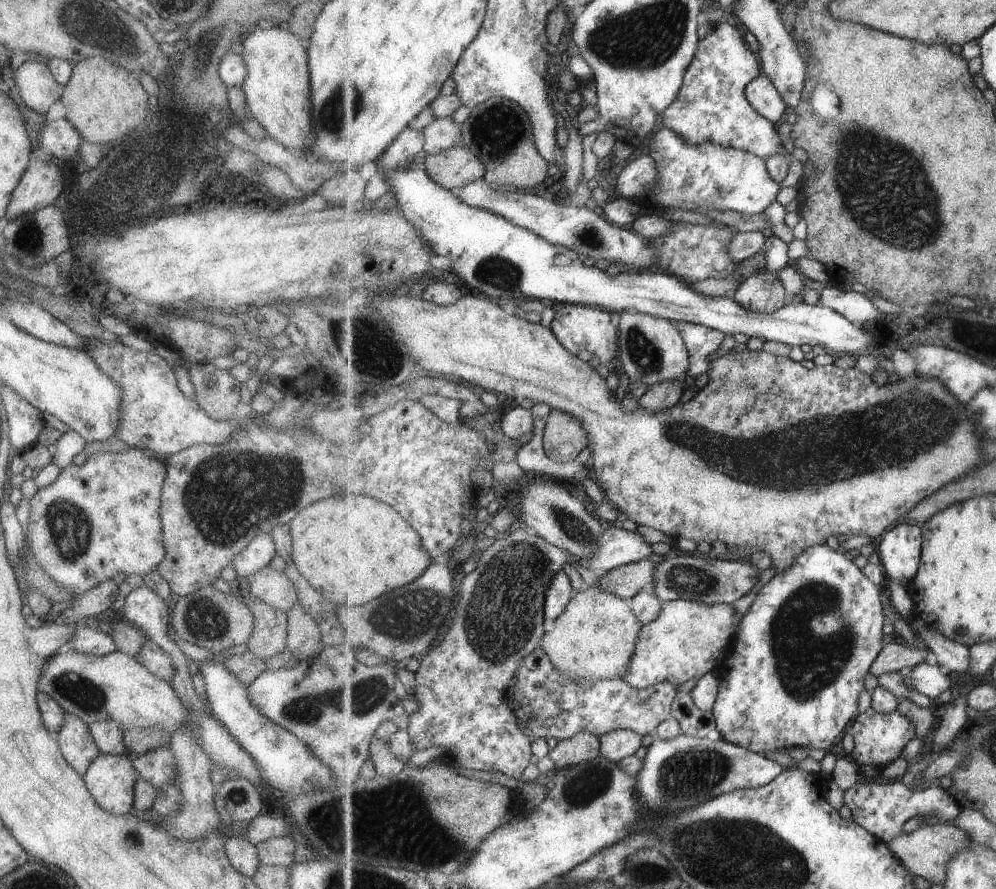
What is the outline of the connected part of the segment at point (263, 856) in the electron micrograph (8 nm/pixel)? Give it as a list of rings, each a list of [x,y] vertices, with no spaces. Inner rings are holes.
[[[291,835],[271,837],[254,844],[261,865],[290,867],[294,863],[296,843]]]

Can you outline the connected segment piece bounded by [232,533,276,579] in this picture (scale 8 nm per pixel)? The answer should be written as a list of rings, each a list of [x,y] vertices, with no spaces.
[[[270,533],[257,534],[245,550],[241,550],[237,556],[233,557],[232,565],[237,577],[251,578],[257,570],[269,565],[269,561],[275,554]]]

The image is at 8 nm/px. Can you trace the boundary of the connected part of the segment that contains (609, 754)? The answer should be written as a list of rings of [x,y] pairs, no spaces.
[[[627,729],[614,730],[601,737],[601,755],[611,762],[619,762],[634,755],[643,742],[642,736]]]

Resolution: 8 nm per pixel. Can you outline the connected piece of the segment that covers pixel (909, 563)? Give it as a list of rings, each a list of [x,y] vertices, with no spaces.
[[[906,520],[891,526],[876,542],[880,564],[885,574],[894,580],[912,582],[922,563],[924,535],[921,524]]]

